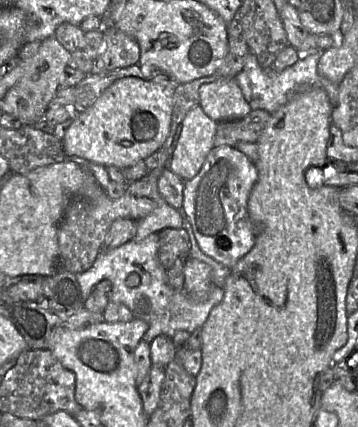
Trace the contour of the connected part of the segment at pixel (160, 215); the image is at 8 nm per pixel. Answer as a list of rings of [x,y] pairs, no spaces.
[[[164,202],[145,217],[138,220],[134,240],[140,241],[152,233],[160,233],[167,228],[183,227],[180,210]]]

